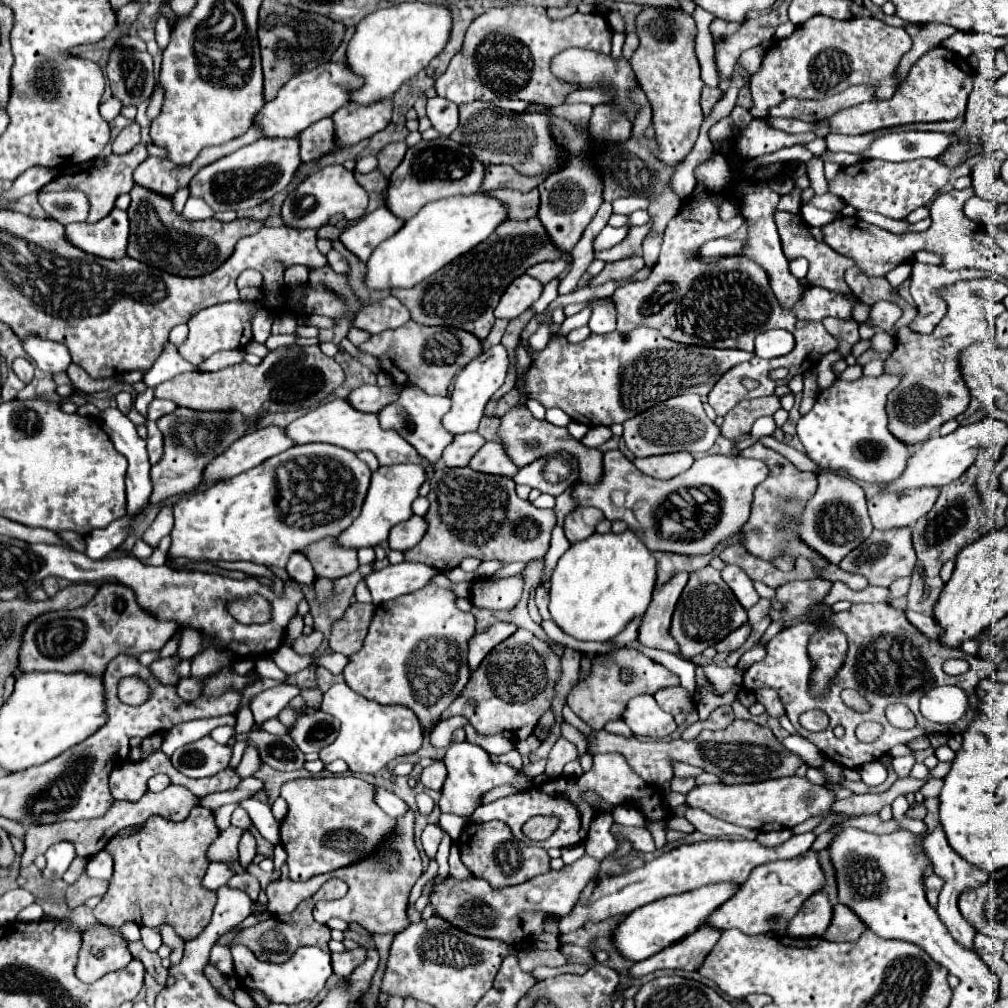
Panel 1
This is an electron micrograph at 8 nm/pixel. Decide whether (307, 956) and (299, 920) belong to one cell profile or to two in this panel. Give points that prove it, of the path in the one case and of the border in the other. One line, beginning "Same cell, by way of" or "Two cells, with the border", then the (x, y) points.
Two cells, with the border (250, 948), (260, 961), (271, 964), (286, 964), (286, 961), (289, 961), (290, 957), (293, 957), (298, 949), (307, 946), (314, 946), (331, 953)

